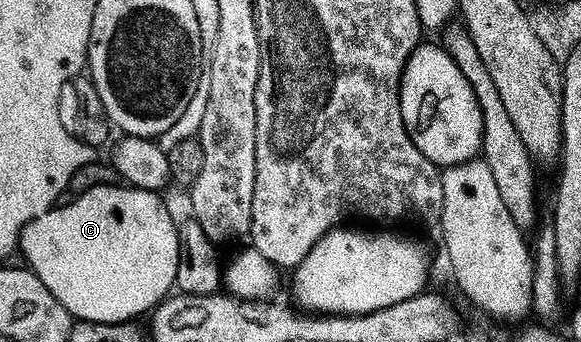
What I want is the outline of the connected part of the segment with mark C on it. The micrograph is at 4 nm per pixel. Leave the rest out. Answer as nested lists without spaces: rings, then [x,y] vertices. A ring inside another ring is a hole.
[[[98,185],[89,191],[79,192],[75,196],[73,203],[67,201],[61,202],[59,205],[51,207],[46,213],[42,213],[38,217],[34,217],[24,228],[20,234],[19,254],[24,254],[23,262],[35,273],[42,281],[42,285],[46,285],[46,289],[50,289],[50,293],[54,293],[54,297],[64,306],[70,314],[77,320],[85,319],[86,321],[98,321],[99,323],[126,323],[135,320],[136,315],[151,312],[156,304],[161,302],[173,290],[176,274],[178,273],[178,261],[180,260],[180,232],[178,230],[177,220],[172,220],[172,215],[168,212],[166,204],[160,200],[161,196],[155,191],[143,191],[137,187],[121,185],[111,187],[110,185]]]

